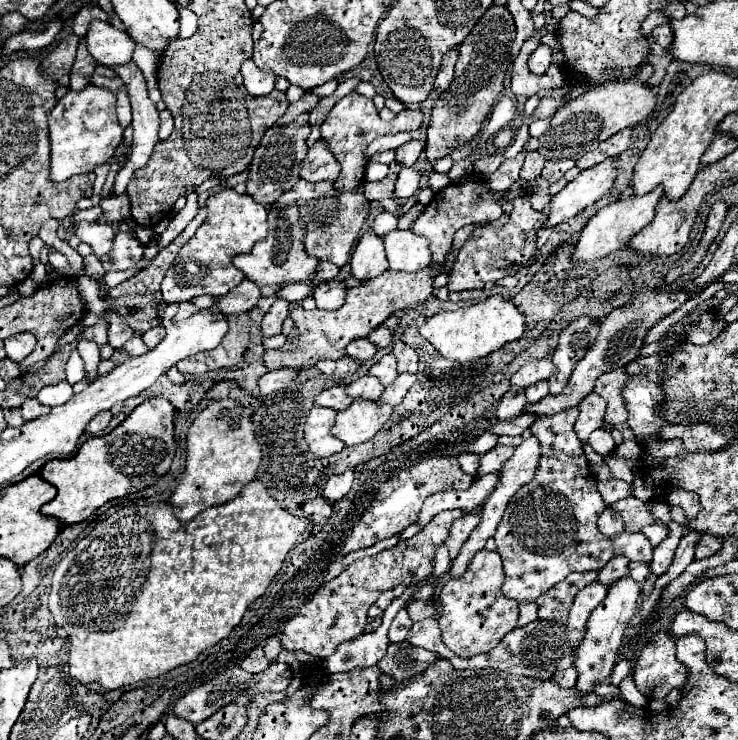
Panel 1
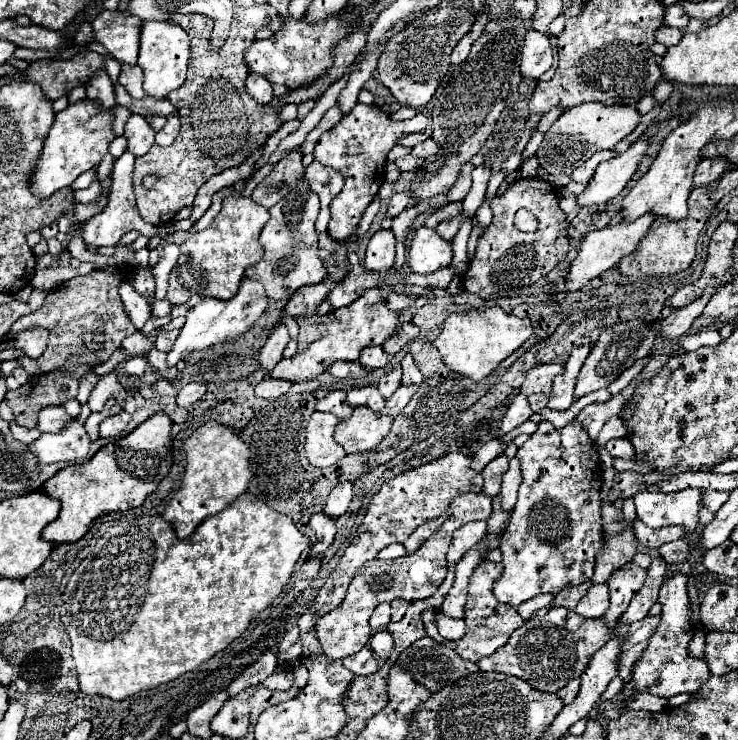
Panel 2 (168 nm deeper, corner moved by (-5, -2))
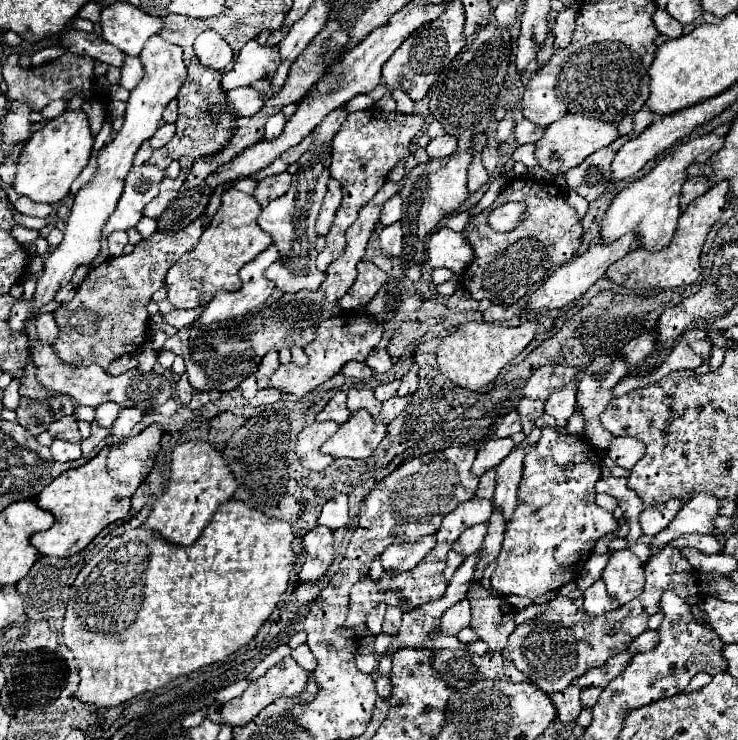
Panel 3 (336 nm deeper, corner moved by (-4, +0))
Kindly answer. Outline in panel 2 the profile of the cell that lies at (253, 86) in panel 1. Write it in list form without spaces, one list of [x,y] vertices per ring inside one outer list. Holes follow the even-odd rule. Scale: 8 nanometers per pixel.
[[[248,74],[246,78],[246,92],[258,102],[258,104],[268,104],[274,98],[272,84],[266,82],[266,78],[258,78],[258,74]]]

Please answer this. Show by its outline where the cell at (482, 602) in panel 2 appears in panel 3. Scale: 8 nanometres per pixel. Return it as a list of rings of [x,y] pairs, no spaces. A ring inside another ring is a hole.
[[[475,580],[467,592],[471,602],[471,628],[489,646],[489,652],[503,650],[509,634],[515,630],[513,606],[487,590],[481,580]]]

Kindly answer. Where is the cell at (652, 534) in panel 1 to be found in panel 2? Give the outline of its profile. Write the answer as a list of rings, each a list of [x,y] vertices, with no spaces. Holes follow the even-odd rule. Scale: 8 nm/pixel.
[[[674,540],[662,548],[658,548],[658,554],[668,562],[668,564],[682,564],[690,558],[692,548],[686,540]]]

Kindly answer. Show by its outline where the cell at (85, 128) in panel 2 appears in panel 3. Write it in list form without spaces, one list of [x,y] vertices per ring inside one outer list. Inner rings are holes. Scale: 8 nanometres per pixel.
[[[65,110],[61,116],[47,120],[47,124],[37,130],[17,160],[15,192],[31,198],[33,202],[55,204],[69,194],[71,182],[87,166],[95,136],[91,134],[87,116],[83,110]]]

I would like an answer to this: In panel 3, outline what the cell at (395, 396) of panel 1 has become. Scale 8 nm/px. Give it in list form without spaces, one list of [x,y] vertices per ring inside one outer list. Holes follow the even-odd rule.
[[[395,396],[395,398],[390,398],[389,400],[387,400],[387,402],[383,402],[382,409],[379,415],[375,418],[375,422],[381,422],[385,425],[388,425],[389,423],[391,423],[391,420],[393,420],[393,418],[397,418],[397,416],[399,416],[399,412],[402,412],[403,408],[407,406],[410,400],[410,396]]]

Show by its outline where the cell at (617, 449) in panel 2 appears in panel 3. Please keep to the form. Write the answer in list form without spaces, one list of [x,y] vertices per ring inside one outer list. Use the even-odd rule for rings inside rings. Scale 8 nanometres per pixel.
[[[613,438],[613,442],[607,448],[607,454],[617,466],[633,468],[637,460],[641,460],[641,456],[645,454],[645,444],[633,438]]]

